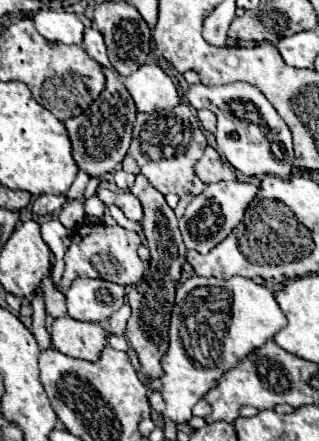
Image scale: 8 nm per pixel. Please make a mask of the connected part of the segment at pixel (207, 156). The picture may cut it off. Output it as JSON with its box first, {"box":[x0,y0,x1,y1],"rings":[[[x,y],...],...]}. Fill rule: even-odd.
{"box":[195,146,237,184],"rings":[[[211,146],[205,148],[203,158],[195,164],[195,174],[201,178],[203,184],[223,182],[223,180],[237,180],[235,170],[229,162],[225,162]]]}

